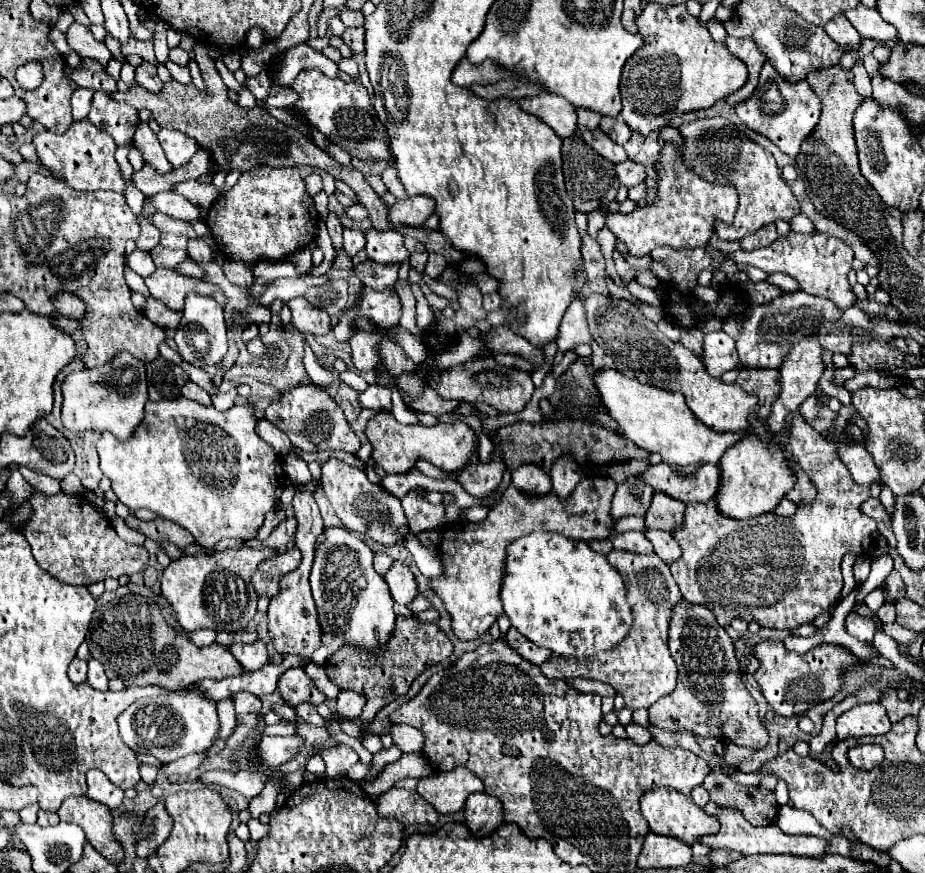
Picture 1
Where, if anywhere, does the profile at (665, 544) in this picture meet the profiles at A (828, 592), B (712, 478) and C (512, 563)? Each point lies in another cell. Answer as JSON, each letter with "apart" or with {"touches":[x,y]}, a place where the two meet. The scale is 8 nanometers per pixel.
{"A":{"touches":[679,547]},"B":"apart","C":"apart"}

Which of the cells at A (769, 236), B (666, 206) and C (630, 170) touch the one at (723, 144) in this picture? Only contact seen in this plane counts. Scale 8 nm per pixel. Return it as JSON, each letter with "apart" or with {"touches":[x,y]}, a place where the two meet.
{"A":{"touches":[756,231]},"B":{"touches":[716,182]},"C":"apart"}

